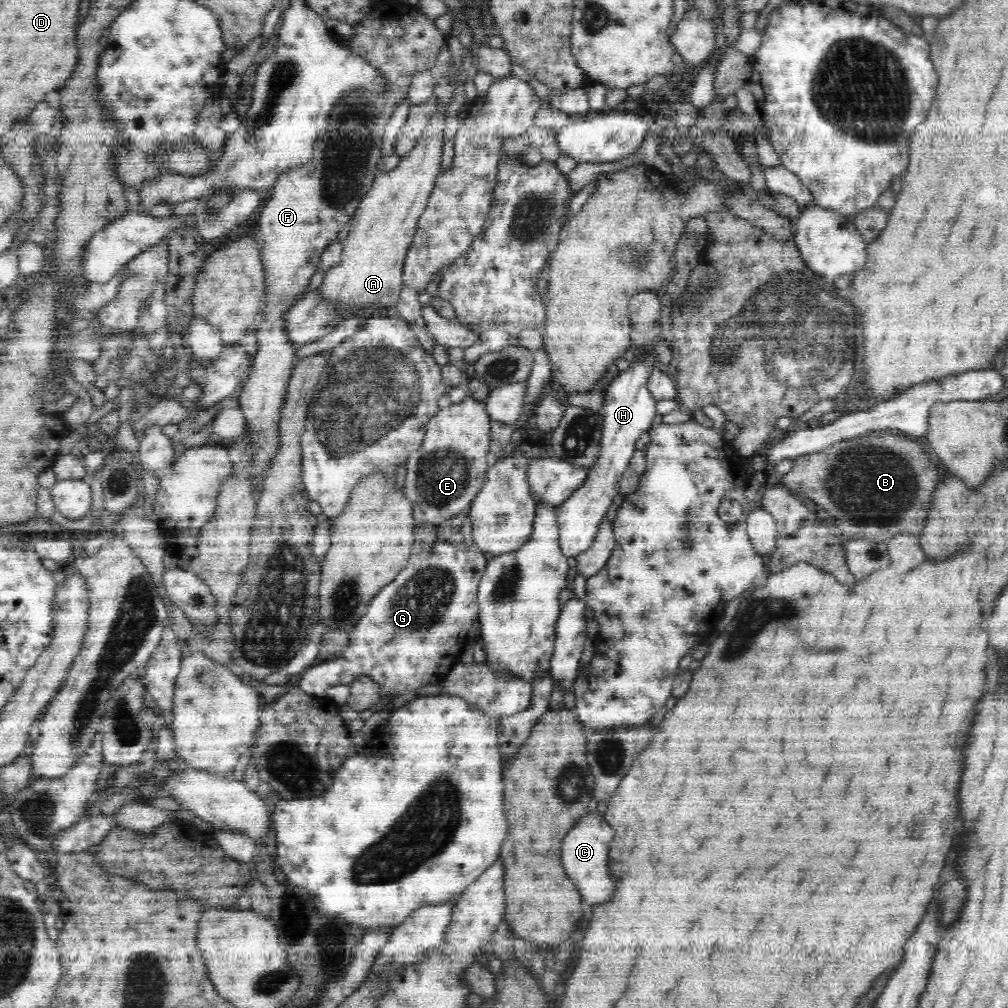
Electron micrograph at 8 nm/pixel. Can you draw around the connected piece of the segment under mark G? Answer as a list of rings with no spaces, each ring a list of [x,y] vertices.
[[[440,542],[432,548],[432,552],[414,554],[396,575],[398,578],[376,592],[366,608],[366,614],[351,626],[350,643],[345,652],[312,665],[300,674],[302,678],[298,686],[309,694],[326,696],[330,686],[349,685],[356,675],[366,674],[378,683],[381,696],[394,698],[404,691],[414,694],[421,686],[441,683],[453,665],[460,663],[464,647],[471,642],[468,632],[472,630],[474,620],[479,618],[477,594],[488,561],[488,556],[474,542],[470,548]]]

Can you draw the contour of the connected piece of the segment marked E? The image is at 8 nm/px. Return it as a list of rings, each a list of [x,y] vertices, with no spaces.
[[[468,392],[462,402],[439,409],[426,425],[421,448],[408,457],[403,489],[405,497],[413,503],[413,519],[418,525],[438,525],[454,518],[471,506],[485,484],[491,418],[484,402],[475,401],[471,396]]]

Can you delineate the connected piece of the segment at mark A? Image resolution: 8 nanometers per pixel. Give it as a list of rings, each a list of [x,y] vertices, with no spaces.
[[[434,110],[422,135],[411,150],[401,157],[400,164],[391,172],[380,172],[375,178],[365,198],[362,198],[357,213],[351,218],[348,238],[342,243],[340,264],[325,272],[317,288],[324,303],[334,303],[342,309],[394,309],[394,304],[401,297],[406,253],[440,174],[444,122],[446,112]]]

